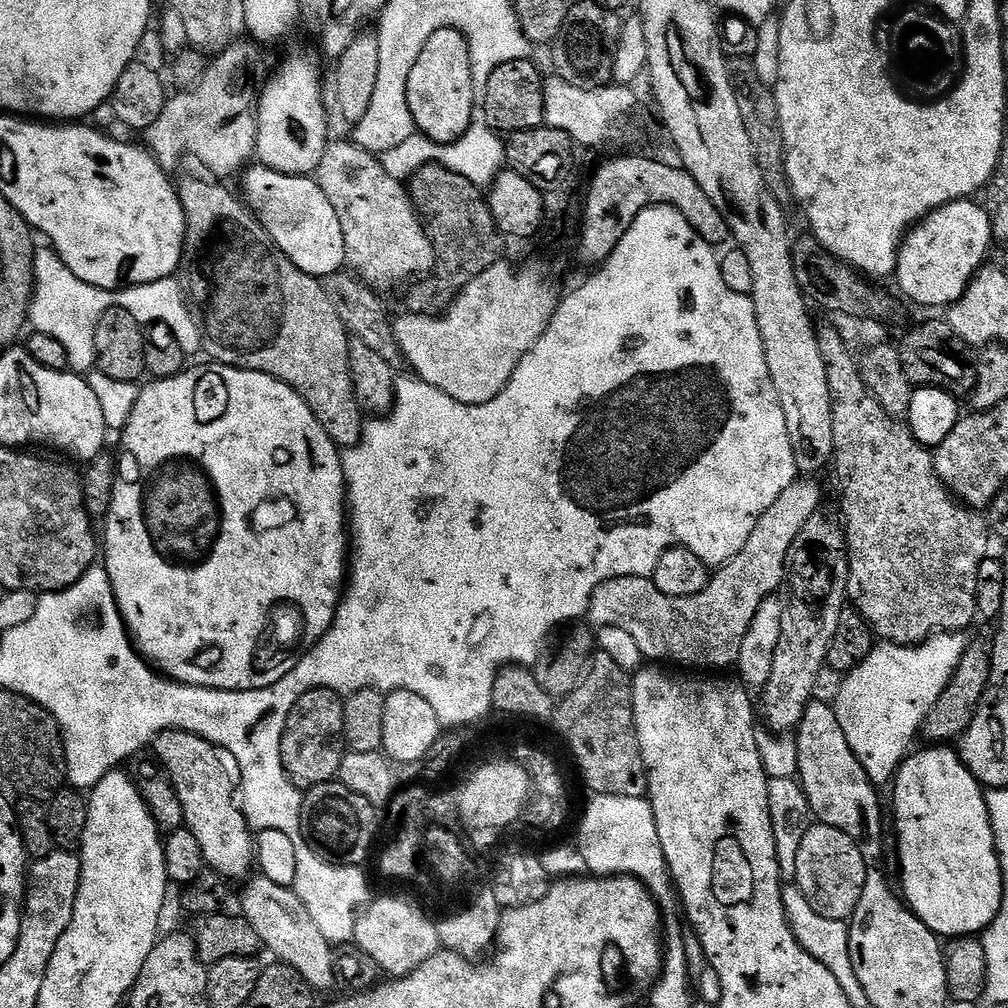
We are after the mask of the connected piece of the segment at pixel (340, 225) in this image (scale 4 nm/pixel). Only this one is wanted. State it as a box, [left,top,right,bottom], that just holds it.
[243,167,350,278]

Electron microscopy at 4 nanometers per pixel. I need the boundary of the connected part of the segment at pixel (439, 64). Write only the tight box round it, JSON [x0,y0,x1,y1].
[408,28,478,145]

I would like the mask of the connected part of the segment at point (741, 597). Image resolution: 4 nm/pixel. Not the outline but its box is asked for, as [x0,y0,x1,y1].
[587,492,814,670]

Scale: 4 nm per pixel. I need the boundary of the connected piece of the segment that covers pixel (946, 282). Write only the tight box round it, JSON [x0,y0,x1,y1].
[895,204,994,309]

